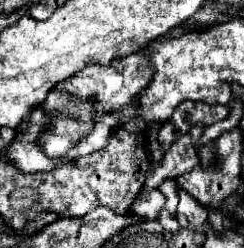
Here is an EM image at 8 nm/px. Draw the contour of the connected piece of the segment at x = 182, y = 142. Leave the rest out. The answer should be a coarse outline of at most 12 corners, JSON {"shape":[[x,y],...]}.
{"shape":[[189,134],[151,166],[143,190],[187,174],[201,160]]}

